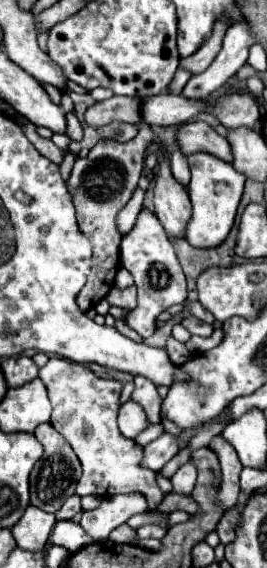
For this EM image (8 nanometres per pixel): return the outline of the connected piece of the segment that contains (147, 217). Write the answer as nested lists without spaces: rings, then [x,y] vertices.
[[[141,210],[135,228],[121,240],[121,262],[127,268],[137,286],[137,308],[127,314],[127,324],[141,334],[141,338],[153,336],[157,328],[157,318],[161,312],[173,304],[183,304],[187,298],[185,274],[179,266],[177,254],[171,248],[171,242],[156,216],[147,210]]]

